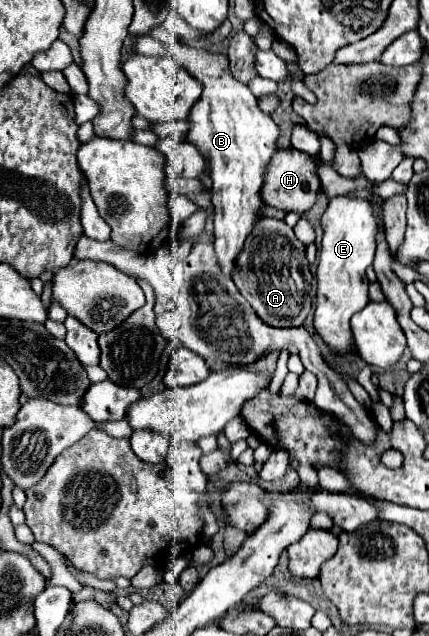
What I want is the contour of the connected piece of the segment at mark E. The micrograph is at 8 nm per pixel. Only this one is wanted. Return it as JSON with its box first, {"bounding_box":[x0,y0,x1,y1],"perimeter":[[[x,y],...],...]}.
{"bounding_box":[314,194,378,352],"perimeter":[[[342,194],[330,198],[322,216],[322,254],[318,262],[318,308],[314,326],[318,334],[336,350],[348,352],[352,344],[350,318],[368,304],[368,278],[366,268],[372,266],[376,252],[378,226],[374,220],[372,204],[366,198]]]}

